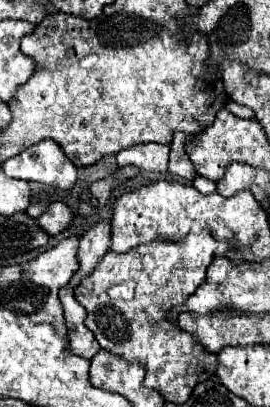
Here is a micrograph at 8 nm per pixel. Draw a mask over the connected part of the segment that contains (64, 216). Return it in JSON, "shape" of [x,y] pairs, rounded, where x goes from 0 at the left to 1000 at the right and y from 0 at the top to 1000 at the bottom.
{"shape":[[[189,499],[174,509],[174,518],[144,533],[144,553],[167,572],[181,572],[189,582],[196,577],[219,577],[226,568],[241,568],[278,538],[278,523],[263,518],[256,504],[241,499]]]}

